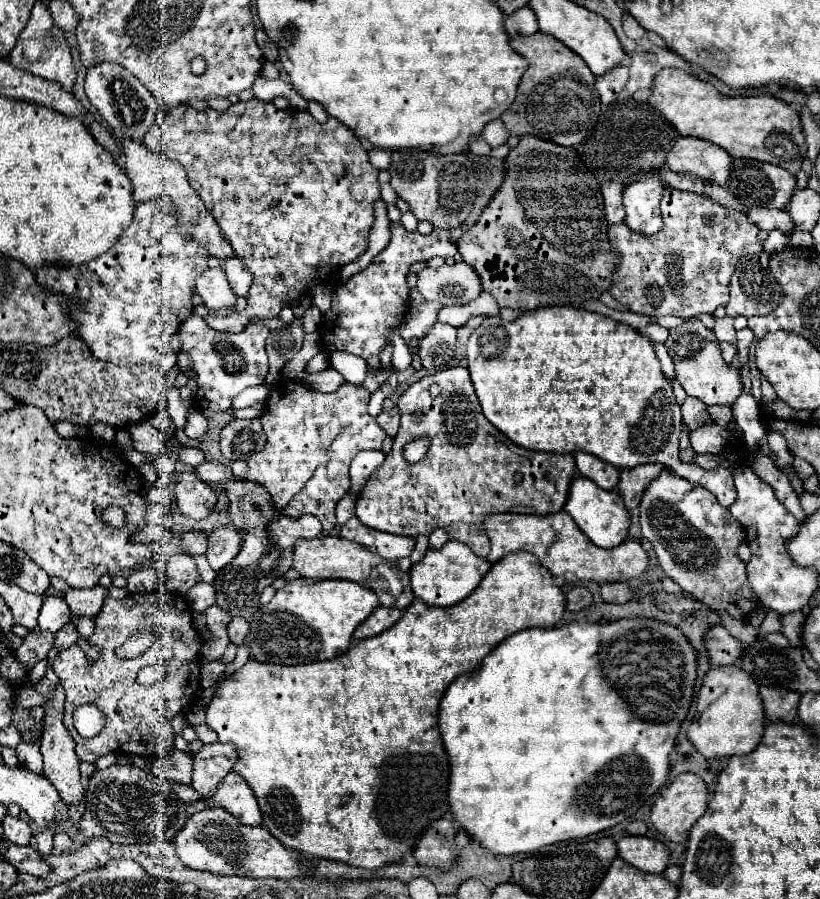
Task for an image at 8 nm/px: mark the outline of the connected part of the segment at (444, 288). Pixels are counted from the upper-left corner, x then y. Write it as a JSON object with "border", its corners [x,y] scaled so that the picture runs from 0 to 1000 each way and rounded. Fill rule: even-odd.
{"border":[[[560,291],[513,300],[509,323],[518,334],[538,334],[545,340],[555,340],[577,336],[589,320],[579,298],[570,291]]]}

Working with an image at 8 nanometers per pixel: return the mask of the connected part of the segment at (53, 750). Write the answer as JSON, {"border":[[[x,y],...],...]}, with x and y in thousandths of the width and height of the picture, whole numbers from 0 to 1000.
{"border":[[[57,743],[57,750],[52,756],[48,756],[43,761],[45,770],[50,770],[60,783],[55,785],[55,814],[50,819],[50,841],[52,841],[52,863],[67,874],[67,879],[72,881],[74,890],[82,897],[96,897],[96,892],[104,888],[104,874],[99,872],[99,863],[96,863],[96,850],[99,845],[91,839],[91,825],[84,819],[84,814],[79,814],[77,808],[77,781],[79,781],[79,772],[77,765],[72,761],[70,750]]]}

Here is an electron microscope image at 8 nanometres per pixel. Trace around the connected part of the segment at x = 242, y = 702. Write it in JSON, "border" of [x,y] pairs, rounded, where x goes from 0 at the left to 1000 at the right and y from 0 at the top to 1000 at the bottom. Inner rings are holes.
{"border":[[[626,616],[616,618],[606,627],[599,630],[599,634],[591,638],[577,663],[567,665],[557,674],[548,676],[535,676],[535,674],[523,674],[516,667],[506,665],[504,672],[491,681],[489,690],[467,703],[465,707],[455,707],[450,712],[430,714],[428,721],[396,736],[382,736],[372,741],[338,741],[338,739],[313,739],[311,734],[304,734],[291,747],[279,752],[277,756],[267,759],[267,772],[260,776],[260,781],[252,788],[252,799],[250,803],[267,816],[267,825],[284,825],[289,828],[289,834],[294,836],[294,845],[289,845],[287,859],[296,863],[304,874],[309,877],[316,899],[321,903],[321,917],[328,921],[338,934],[343,934],[350,943],[372,948],[384,954],[396,954],[396,957],[411,957],[421,959],[428,963],[457,968],[470,961],[489,959],[491,952],[501,950],[511,930],[518,925],[518,921],[540,908],[548,905],[548,890],[545,890],[545,874],[548,874],[548,843],[540,832],[533,796],[535,796],[535,781],[538,774],[543,772],[545,763],[562,750],[574,747],[579,741],[587,739],[587,734],[618,707],[635,703],[640,699],[674,699],[689,681],[689,663],[687,659],[674,650],[674,641],[650,623],[650,618],[640,616]]]}

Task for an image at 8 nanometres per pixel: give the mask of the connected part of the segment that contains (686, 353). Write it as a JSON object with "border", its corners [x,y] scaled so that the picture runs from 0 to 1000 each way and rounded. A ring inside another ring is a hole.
{"border":[[[852,356],[818,365],[816,376],[811,378],[811,387],[813,387],[816,396],[821,398],[823,420],[828,423],[833,434],[840,440],[852,443],[860,452],[870,452],[870,449],[894,452],[896,443],[906,436],[904,412],[882,403],[879,389],[877,389],[877,378]]]}

